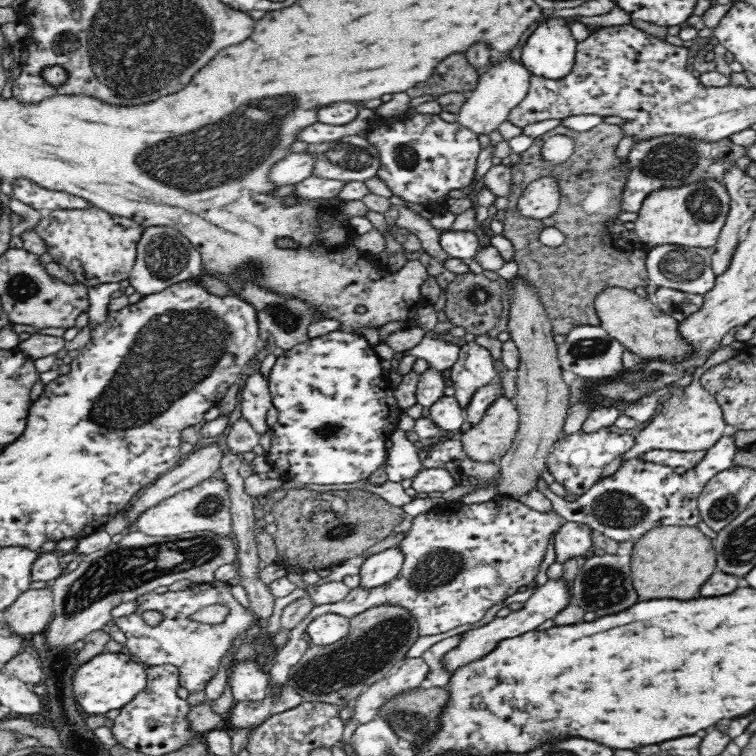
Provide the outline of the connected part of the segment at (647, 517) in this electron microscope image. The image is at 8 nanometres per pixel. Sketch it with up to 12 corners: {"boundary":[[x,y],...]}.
{"boundary":[[729,429],[683,475],[638,455],[572,502],[540,474],[564,519],[618,542],[702,523],[698,497],[734,465]]}

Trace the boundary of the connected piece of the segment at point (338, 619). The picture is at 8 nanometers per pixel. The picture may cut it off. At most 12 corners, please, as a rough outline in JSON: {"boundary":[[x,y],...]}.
{"boundary":[[326,613],[310,621],[312,645],[328,646],[344,638],[349,619]]}

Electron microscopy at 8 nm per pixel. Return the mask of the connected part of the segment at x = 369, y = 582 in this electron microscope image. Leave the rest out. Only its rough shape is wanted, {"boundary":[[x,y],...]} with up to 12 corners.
{"boundary":[[394,547],[364,559],[358,588],[385,586],[400,574]]}

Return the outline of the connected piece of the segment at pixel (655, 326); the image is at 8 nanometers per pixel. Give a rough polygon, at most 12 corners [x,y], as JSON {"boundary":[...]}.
{"boundary":[[608,285],[600,327],[642,359],[684,360],[679,322],[653,299]]}

